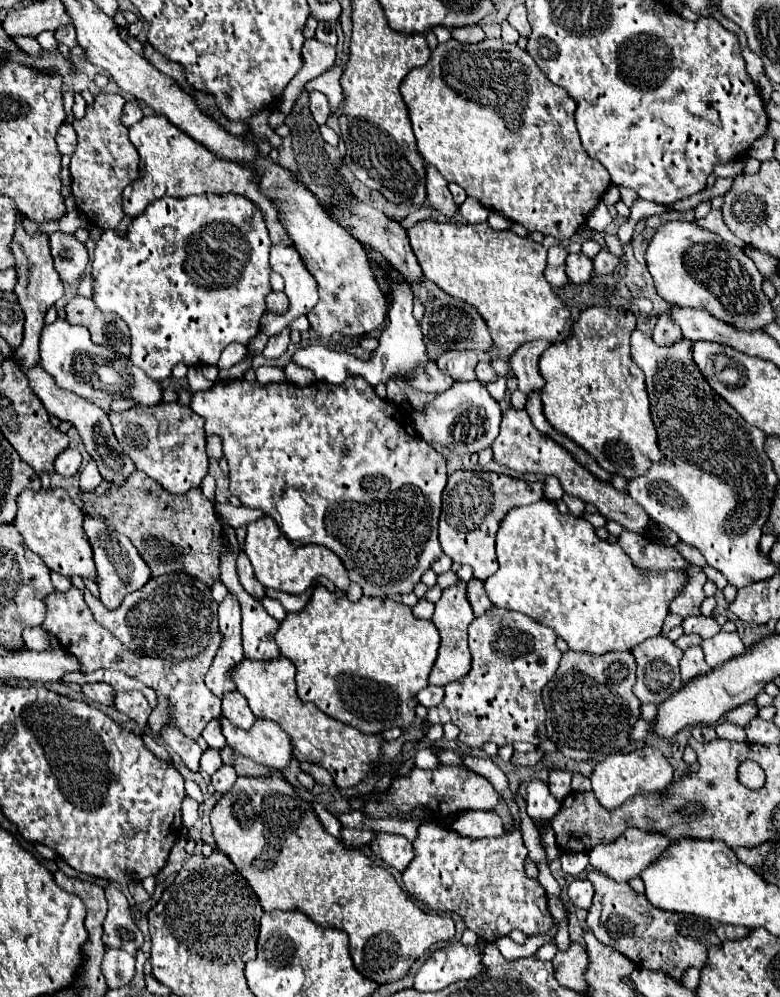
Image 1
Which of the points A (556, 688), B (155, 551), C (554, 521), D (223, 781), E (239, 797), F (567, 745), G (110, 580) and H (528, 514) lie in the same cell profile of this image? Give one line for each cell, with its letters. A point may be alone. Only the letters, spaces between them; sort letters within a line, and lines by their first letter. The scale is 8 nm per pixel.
A F
B
C H
D
E
G

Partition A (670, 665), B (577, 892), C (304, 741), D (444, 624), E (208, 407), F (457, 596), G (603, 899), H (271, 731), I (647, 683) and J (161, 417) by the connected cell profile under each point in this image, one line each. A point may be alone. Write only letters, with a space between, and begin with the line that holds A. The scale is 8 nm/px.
A I
B
C
D F
E
G
H
J

